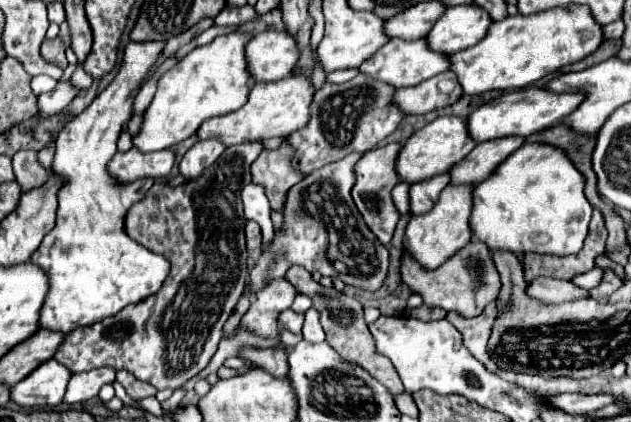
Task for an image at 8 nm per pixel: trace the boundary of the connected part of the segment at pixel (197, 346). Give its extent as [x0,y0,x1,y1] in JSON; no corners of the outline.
[56,143,260,389]

